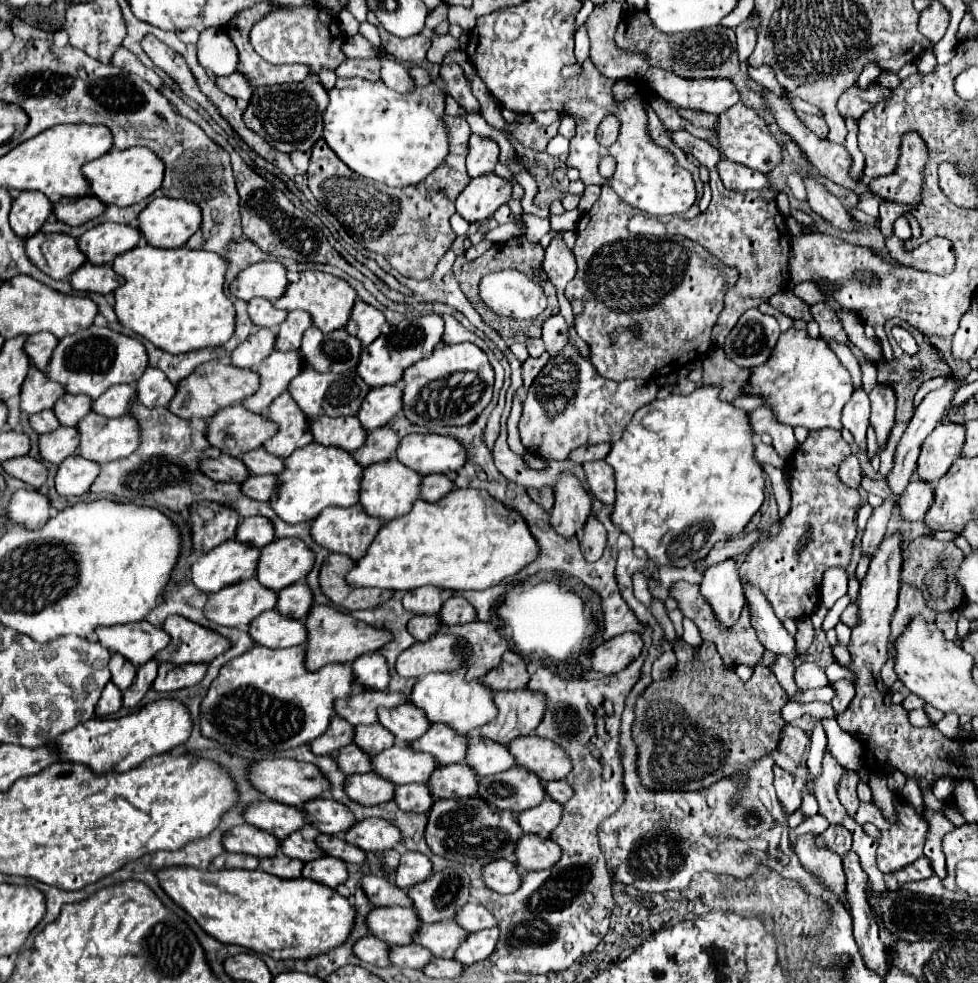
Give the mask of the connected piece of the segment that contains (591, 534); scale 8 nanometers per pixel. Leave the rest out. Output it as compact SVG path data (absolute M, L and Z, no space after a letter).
M591 515L583 529L583 535L581 535L581 553L583 553L585 561L589 561L589 563L597 561L603 555L605 543L607 543L605 527L597 521L597 517Z

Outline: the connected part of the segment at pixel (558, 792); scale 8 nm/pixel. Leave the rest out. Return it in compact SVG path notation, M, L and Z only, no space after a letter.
M561 779L561 781L551 781L551 783L545 783L545 793L553 799L553 801L557 801L557 803L565 803L565 801L569 801L569 797L573 795L573 789L569 787L569 785L565 785L565 781Z

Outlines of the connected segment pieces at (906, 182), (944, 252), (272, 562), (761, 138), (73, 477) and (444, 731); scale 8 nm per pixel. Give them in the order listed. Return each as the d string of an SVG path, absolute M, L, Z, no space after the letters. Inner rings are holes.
M907 133L901 145L899 165L893 175L869 179L869 191L873 197L889 203L919 203L921 185L924 183L924 167L928 151L924 141L917 133Z
M893 235L885 241L885 245L895 261L919 271L943 276L950 274L955 267L953 245L946 238L935 237L911 251L905 251L903 241Z
M275 539L261 549L257 581L267 589L281 591L311 571L315 555L299 539Z
M741 101L737 105L733 105L729 111L719 115L715 137L719 143L721 157L725 157L729 161L747 165L761 173L769 173L777 163L781 163L781 147L775 141L775 137L771 135L771 131L767 129L765 121L753 109L745 107Z
M71 455L69 459L65 459L55 475L55 489L61 497L79 497L83 493L89 491L91 483L97 479L99 475L99 465L83 459L79 455Z
M429 725L431 729L425 731L417 741L407 743L413 751L429 753L435 757L437 765L453 765L453 763L465 763L465 747L467 737L459 737L449 729L447 725Z

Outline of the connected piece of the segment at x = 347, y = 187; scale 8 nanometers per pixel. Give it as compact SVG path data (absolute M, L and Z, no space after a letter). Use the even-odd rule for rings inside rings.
M445 117L449 121L449 157L445 157L445 165L435 169L425 177L425 181L417 185L409 185L405 189L393 189L363 177L357 177L349 167L337 161L335 153L329 153L329 147L323 139L319 139L311 149L309 163L309 189L313 197L323 205L337 221L345 227L345 231L359 243L363 249L375 251L383 255L393 269L409 279L429 279L435 271L437 261L451 247L456 235L449 225L449 217L453 215L453 203L459 193L469 183L469 175L465 169L465 157L469 153L469 125L465 119Z

